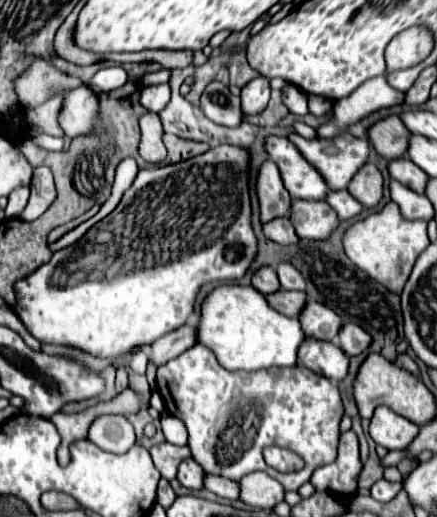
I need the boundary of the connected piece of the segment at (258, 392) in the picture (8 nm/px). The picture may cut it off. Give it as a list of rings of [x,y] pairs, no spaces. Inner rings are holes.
[[[196,344],[196,346],[188,348],[186,352],[182,352],[178,358],[174,358],[174,360],[170,360],[170,362],[166,362],[166,364],[162,364],[162,366],[158,368],[158,392],[160,392],[162,400],[164,400],[166,412],[172,414],[172,416],[176,416],[176,418],[180,418],[180,420],[186,424],[188,434],[190,434],[188,446],[190,446],[192,458],[194,458],[194,460],[204,468],[204,472],[208,472],[208,474],[224,476],[224,478],[228,478],[228,480],[236,480],[236,482],[238,482],[238,480],[240,480],[242,476],[246,476],[248,472],[258,472],[258,470],[262,470],[262,472],[270,474],[272,478],[276,478],[286,490],[298,490],[304,482],[310,480],[312,472],[314,472],[318,466],[324,466],[324,464],[328,464],[328,462],[332,462],[332,460],[336,458],[336,446],[338,446],[338,436],[340,436],[338,424],[340,424],[340,418],[342,418],[342,414],[344,414],[344,406],[342,406],[342,400],[340,400],[340,392],[338,392],[338,388],[336,388],[328,378],[324,378],[324,376],[320,376],[320,374],[316,374],[316,372],[312,372],[312,370],[308,370],[308,368],[304,368],[304,366],[300,366],[300,368],[270,368],[268,372],[228,372],[226,368],[220,366],[220,362],[216,360],[216,356],[214,356],[212,350],[208,350],[208,348],[202,346],[202,344]],[[272,444],[274,444],[274,446],[288,448],[288,450],[300,454],[300,456],[304,458],[304,462],[306,462],[306,468],[302,468],[302,470],[296,472],[296,474],[280,474],[278,470],[270,468],[270,466],[264,462],[264,458],[262,458],[262,448],[264,448],[264,446],[272,446]]]

